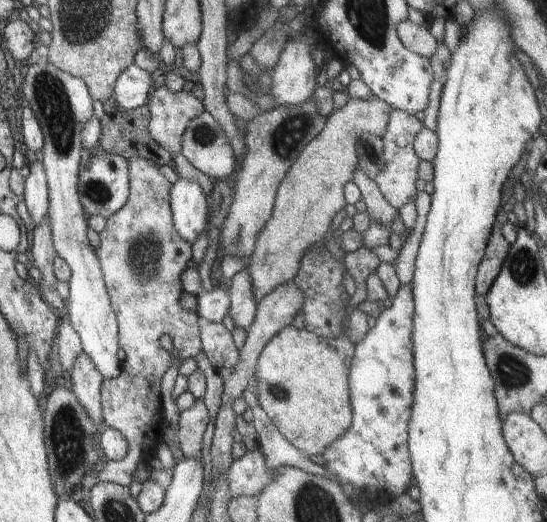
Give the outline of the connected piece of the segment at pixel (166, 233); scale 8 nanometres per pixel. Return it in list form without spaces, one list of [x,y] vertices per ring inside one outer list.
[[[131,158],[129,161],[130,195],[124,207],[111,215],[105,228],[99,233],[100,247],[95,249],[102,271],[103,280],[115,311],[119,327],[119,346],[124,349],[126,358],[121,362],[121,372],[118,377],[104,380],[101,383],[101,408],[104,427],[118,430],[128,442],[128,453],[120,461],[108,460],[99,473],[103,482],[112,482],[126,486],[130,485],[132,474],[138,463],[148,462],[157,447],[162,443],[162,403],[160,396],[160,381],[166,370],[171,366],[172,355],[162,348],[160,337],[170,335],[173,347],[186,358],[195,358],[200,352],[198,318],[194,311],[185,311],[180,305],[183,292],[181,273],[192,262],[191,245],[184,241],[175,230],[170,205],[171,183],[166,180],[155,164],[148,160]]]

